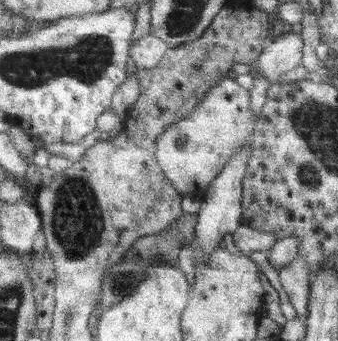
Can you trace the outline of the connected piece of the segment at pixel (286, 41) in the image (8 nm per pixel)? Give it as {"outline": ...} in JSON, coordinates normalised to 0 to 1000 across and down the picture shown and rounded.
{"outline":[[[861,91],[805,111],[757,173],[749,202],[781,220],[802,246],[820,240],[849,208],[893,199],[896,135],[888,94]]]}

